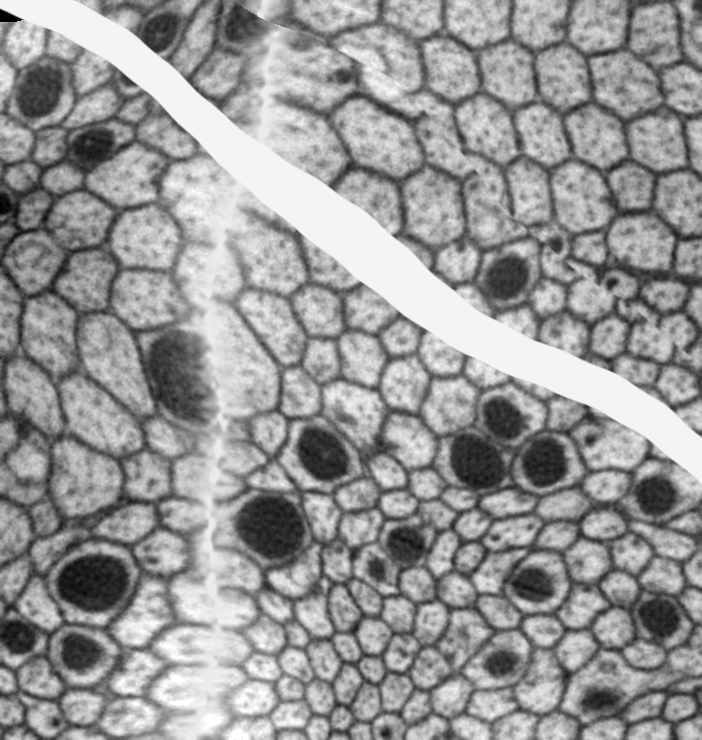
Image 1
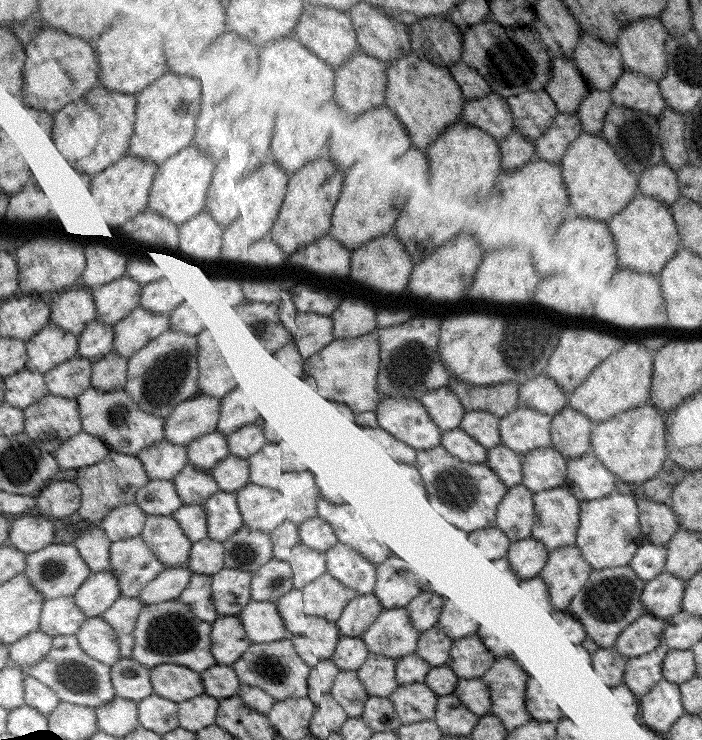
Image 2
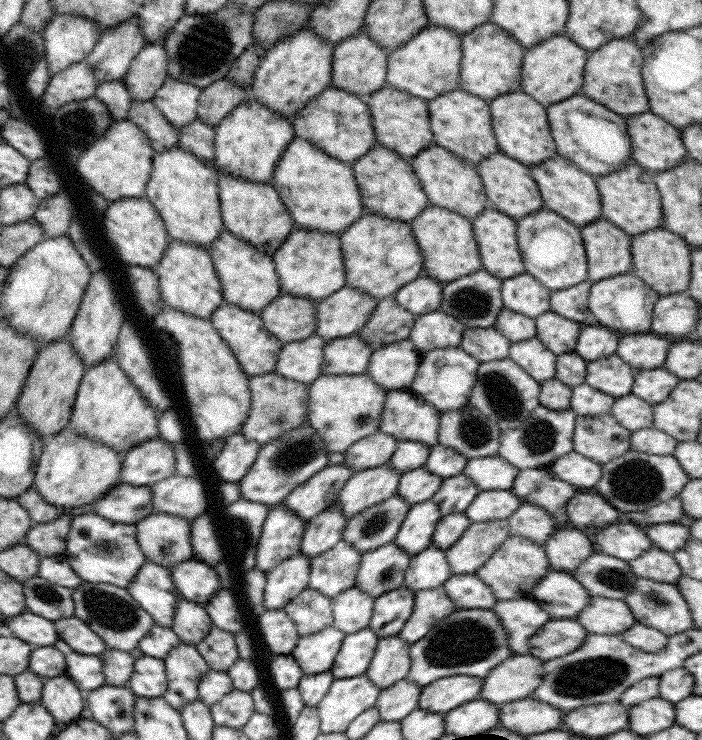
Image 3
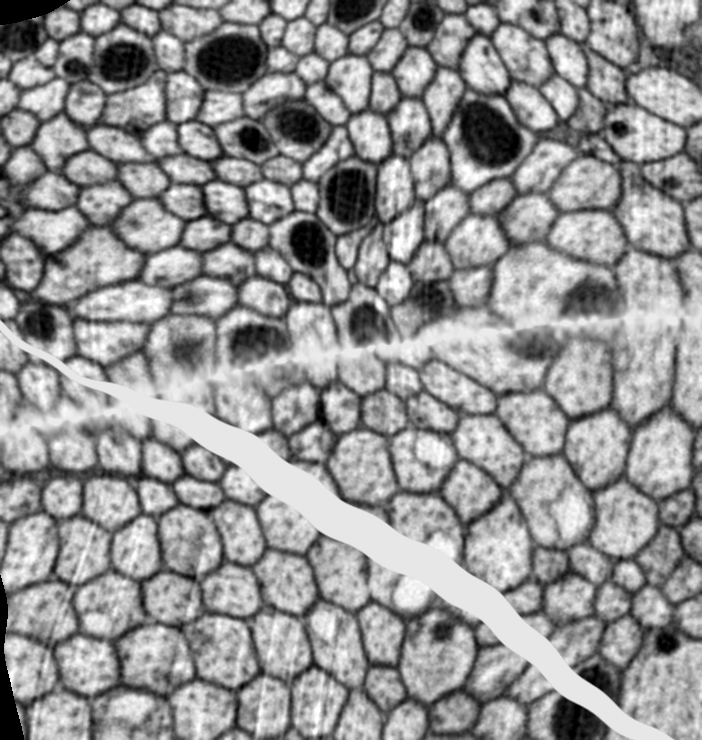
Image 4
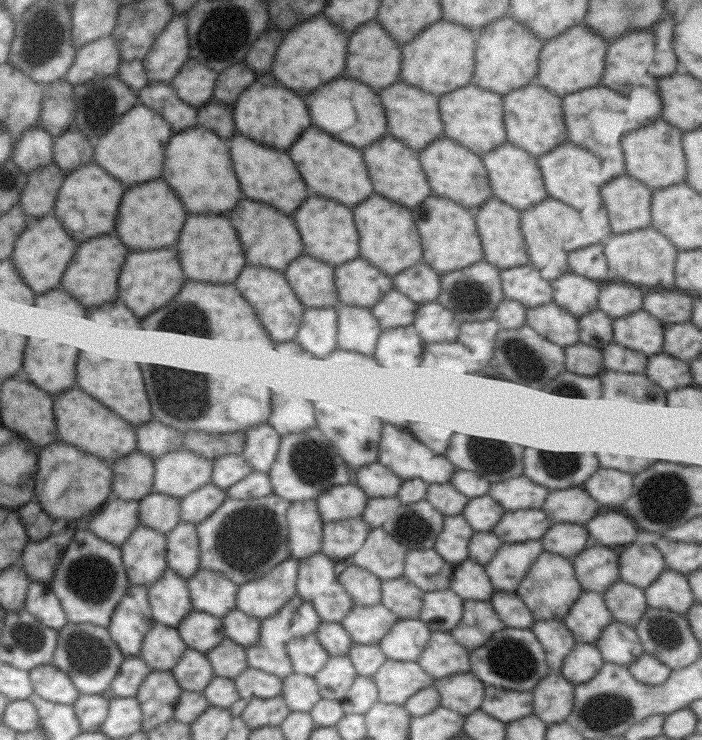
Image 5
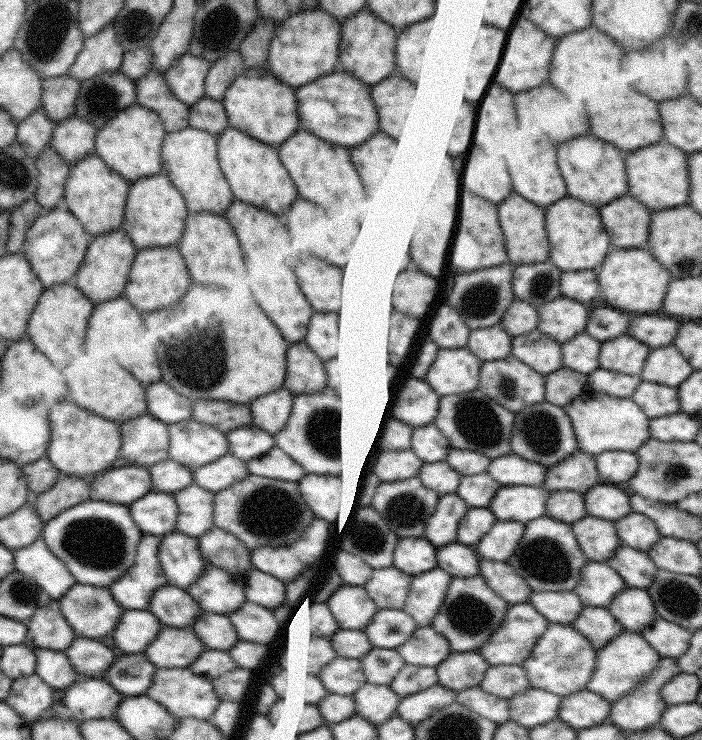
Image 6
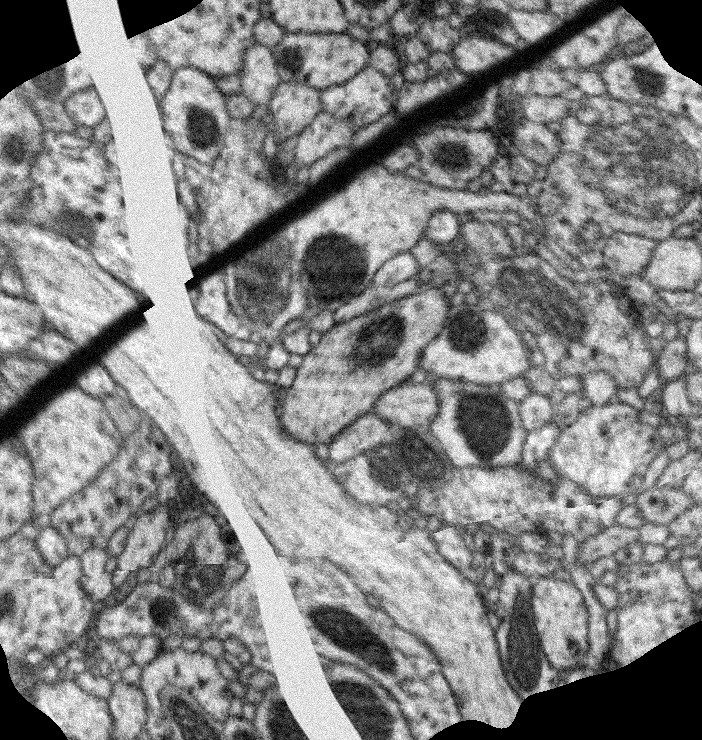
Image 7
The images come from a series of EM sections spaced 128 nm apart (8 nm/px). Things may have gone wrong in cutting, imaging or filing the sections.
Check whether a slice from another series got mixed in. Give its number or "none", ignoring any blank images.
7

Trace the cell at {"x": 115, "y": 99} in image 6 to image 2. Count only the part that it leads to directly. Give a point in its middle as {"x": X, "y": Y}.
{"x": 637, "y": 138}

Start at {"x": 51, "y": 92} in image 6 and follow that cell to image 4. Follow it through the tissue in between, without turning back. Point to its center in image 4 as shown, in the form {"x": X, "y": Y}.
{"x": 700, "y": 540}

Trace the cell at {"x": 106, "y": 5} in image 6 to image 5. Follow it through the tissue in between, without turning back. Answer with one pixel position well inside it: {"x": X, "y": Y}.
{"x": 94, "y": 13}

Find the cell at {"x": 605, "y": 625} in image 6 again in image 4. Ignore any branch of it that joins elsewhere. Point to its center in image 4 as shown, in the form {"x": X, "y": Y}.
{"x": 48, "y": 99}

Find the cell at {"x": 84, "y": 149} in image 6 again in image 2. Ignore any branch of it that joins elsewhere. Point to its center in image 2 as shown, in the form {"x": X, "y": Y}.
{"x": 660, "y": 182}

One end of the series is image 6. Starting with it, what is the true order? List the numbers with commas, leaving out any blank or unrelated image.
6, 1, 5, 3, 2, 4

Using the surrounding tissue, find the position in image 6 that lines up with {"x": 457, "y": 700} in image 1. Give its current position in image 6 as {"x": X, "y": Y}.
{"x": 467, "y": 679}

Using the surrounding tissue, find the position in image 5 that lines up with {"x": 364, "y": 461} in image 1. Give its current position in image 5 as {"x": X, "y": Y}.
{"x": 354, "y": 466}

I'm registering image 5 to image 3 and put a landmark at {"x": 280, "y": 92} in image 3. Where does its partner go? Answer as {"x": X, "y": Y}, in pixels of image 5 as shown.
{"x": 291, "y": 83}

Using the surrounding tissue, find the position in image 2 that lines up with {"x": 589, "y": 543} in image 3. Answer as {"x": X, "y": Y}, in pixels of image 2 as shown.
{"x": 69, "y": 532}

